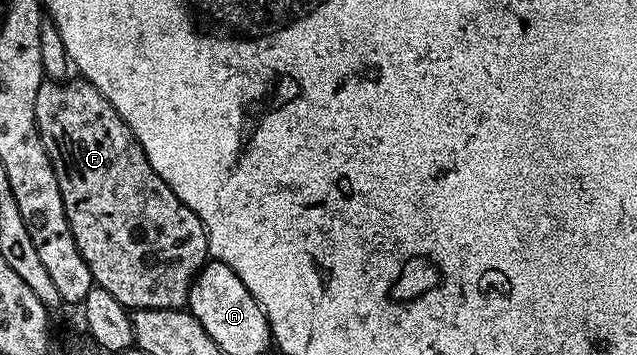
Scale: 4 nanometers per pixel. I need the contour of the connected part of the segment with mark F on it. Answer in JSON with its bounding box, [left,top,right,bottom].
[36,76,208,310]

